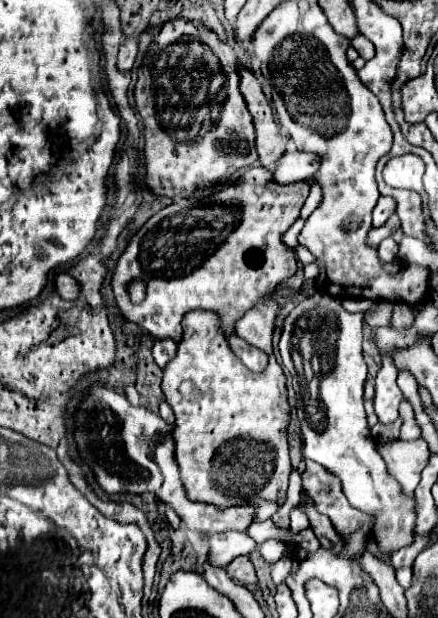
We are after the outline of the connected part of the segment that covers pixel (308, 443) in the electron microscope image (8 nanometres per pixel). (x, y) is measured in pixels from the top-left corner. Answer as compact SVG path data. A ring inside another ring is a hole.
M315 295L303 299L285 319L283 335L279 341L279 351L283 365L293 375L293 389L297 395L297 417L301 421L303 433L303 459L323 465L329 473L341 479L343 493L351 507L371 515L371 537L383 557L391 557L397 549L407 547L415 541L415 499L407 497L395 477L389 475L383 457L377 451L377 441L373 439L365 409L363 409L363 385L367 379L367 363L361 351L361 323L363 313L349 313L343 309L341 301L331 295ZM323 317L333 319L335 339L333 353L327 359L327 371L313 375L317 381L317 391L309 391L309 379L299 379L293 365L293 341L301 337L299 319Z

